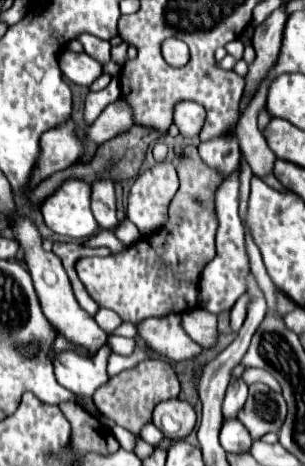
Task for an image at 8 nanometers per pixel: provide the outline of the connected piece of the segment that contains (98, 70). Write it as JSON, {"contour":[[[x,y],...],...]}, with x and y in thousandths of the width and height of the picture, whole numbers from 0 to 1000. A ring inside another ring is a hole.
{"contour":[[[243,109],[203,114],[197,148],[236,178],[275,182],[275,187],[295,187],[295,178],[308,178],[308,170],[321,170],[321,161],[341,157],[334,139],[308,122],[282,118],[275,109],[269,114],[243,114]]]}

